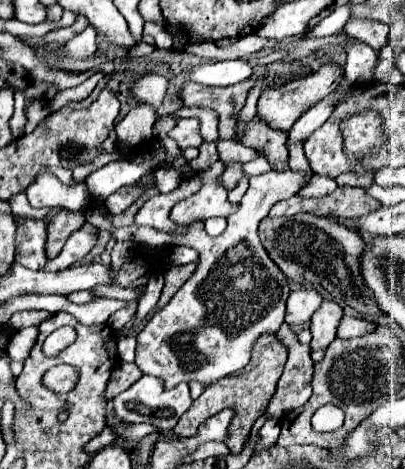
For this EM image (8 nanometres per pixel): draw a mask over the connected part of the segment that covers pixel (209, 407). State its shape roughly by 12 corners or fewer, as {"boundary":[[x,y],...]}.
{"boundary":[[262,336],[234,376],[210,384],[174,428],[194,436],[202,420],[236,406],[234,428],[262,416],[286,362]]}

